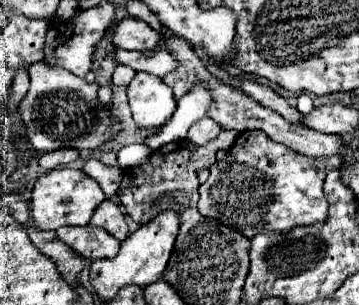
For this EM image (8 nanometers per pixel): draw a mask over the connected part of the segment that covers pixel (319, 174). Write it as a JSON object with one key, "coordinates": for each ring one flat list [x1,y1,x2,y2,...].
{"coordinates":[[262,130,240,132,226,158,214,162,210,166,210,176,204,184,200,184,200,200,198,210,202,216,214,218,224,226,232,226,240,234,252,238,264,230,290,230,302,224,322,222,326,218,326,198,322,194,322,182,330,170,330,166,340,166,340,160,334,158,308,158,302,156,280,142,272,142,268,134]]}

